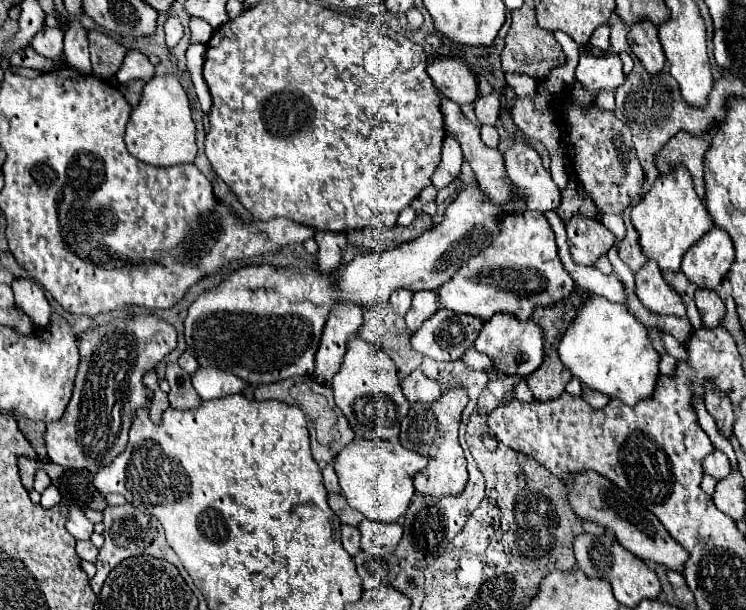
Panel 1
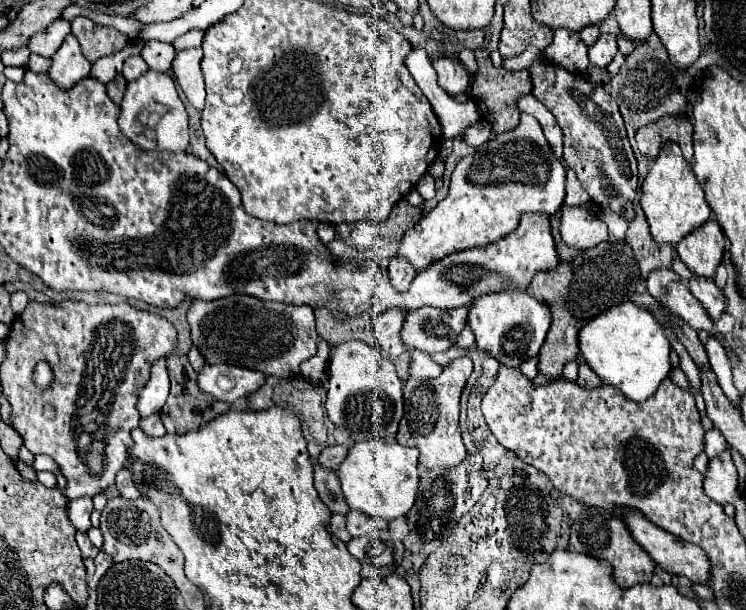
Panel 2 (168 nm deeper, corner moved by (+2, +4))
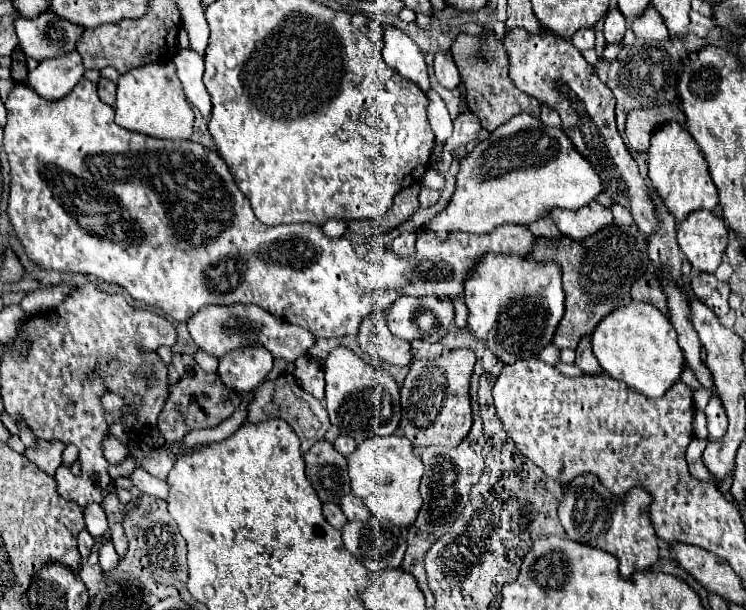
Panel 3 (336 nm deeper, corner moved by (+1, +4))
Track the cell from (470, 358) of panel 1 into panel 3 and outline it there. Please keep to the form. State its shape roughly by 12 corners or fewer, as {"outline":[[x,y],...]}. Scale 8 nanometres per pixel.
{"outline":[[455,298],[455,324],[467,328],[467,306]]}

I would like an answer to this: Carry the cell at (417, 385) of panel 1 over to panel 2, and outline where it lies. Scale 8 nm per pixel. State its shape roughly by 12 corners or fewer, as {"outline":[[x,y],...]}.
{"outline":[[414,350],[412,378],[434,378],[442,372],[430,354]]}

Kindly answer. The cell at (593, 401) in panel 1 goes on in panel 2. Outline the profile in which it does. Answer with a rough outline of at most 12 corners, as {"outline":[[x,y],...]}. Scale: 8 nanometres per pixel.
{"outline":[[578,356],[578,384],[582,388],[598,388],[602,380]]}

